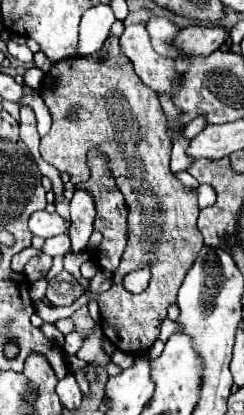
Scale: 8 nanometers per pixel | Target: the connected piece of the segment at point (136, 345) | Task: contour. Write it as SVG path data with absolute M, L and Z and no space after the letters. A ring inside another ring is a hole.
M109 36L103 44L103 50L107 50L105 58L101 58L99 52L91 56L63 58L55 62L51 70L43 76L39 94L51 112L53 126L49 134L41 138L39 150L41 150L43 160L55 166L59 172L69 174L73 184L81 184L89 180L89 166L87 166L85 154L91 146L99 146L107 154L113 166L117 186L125 194L125 202L129 206L129 242L123 252L121 264L117 272L113 274L113 286L99 296L101 328L115 348L121 348L129 354L145 354L153 346L153 342L159 338L159 328L161 328L161 322L167 318L167 308L175 302L177 290L189 266L193 264L193 258L197 258L197 250L201 250L203 246L201 232L197 230L199 206L197 206L195 190L185 188L169 168L171 138L167 134L167 122L159 104L159 96L149 86L145 86L141 78L137 78L133 64L121 50L119 36ZM71 106L79 106L79 112L73 118L67 118L67 110ZM145 264L151 264L149 288L141 294L127 292L123 288L125 274L129 274L131 270L139 270Z

